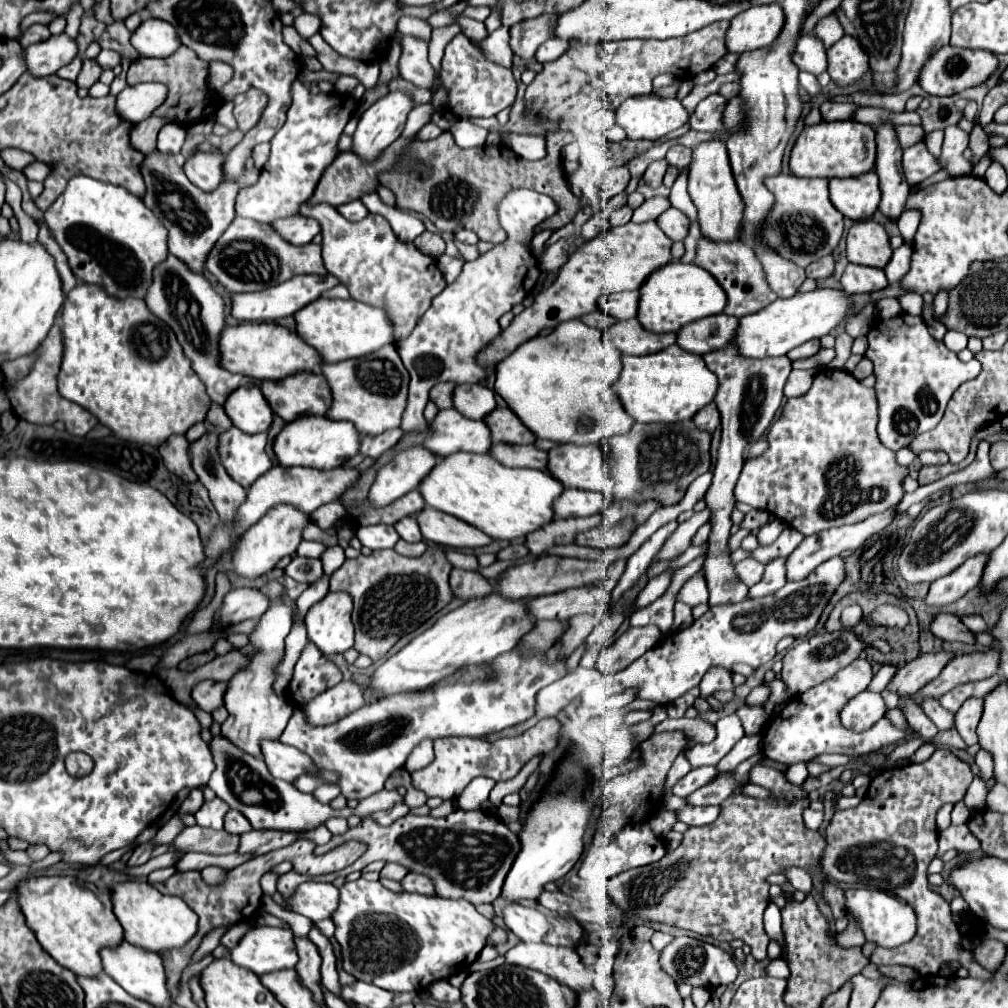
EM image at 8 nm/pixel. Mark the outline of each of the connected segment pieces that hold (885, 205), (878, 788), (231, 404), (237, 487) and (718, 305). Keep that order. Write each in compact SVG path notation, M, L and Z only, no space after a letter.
M891 124L877 128L877 162L875 172L881 186L881 204L879 210L893 222L905 212L905 202L909 198L909 184L901 168L903 148L897 142L895 130Z
M939 748L923 764L907 764L881 770L871 780L867 796L853 810L837 810L827 826L827 848L823 852L823 872L837 882L861 882L875 888L891 888L917 914L917 934L897 948L877 948L871 962L903 964L919 970L919 974L937 974L943 962L959 962L969 970L971 978L991 980L993 974L973 958L973 950L961 946L961 932L953 922L949 902L929 888L927 868L937 854L937 824L935 816L947 802L963 800L973 772L969 764L959 760L951 750Z
M245 384L239 392L231 392L225 402L231 422L245 434L267 432L273 424L273 410L265 400L259 384Z
M205 432L201 438L189 444L189 454L193 470L197 478L203 482L203 486L209 490L209 496L221 520L227 520L227 516L231 516L231 512L235 510L235 504L243 502L245 488L239 482L231 480L221 462L219 434Z
M667 264L653 272L643 286L639 288L641 300L639 300L639 312L637 320L647 328L649 332L677 332L687 322L707 318L713 314L721 314L727 306L727 296L719 282L697 264Z

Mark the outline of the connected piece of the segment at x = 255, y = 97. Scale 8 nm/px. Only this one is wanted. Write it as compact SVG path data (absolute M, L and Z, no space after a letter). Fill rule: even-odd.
M249 90L235 96L233 104L233 116L239 124L239 130L247 132L247 128L253 128L257 124L263 108L267 106L267 96L259 90Z

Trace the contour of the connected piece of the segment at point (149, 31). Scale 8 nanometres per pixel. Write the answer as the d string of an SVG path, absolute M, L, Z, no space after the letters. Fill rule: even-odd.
M149 18L149 20L143 20L141 26L133 32L131 44L137 48L141 56L167 58L173 52L177 52L177 48L181 46L181 40L169 22Z

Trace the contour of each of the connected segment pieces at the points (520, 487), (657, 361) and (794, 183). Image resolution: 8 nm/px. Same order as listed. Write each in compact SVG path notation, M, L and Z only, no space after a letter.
M459 452L443 458L419 484L419 492L423 492L427 506L465 520L495 540L525 538L553 522L553 502L563 490L565 486L549 472L509 468L493 456L479 456L473 452Z
M677 344L647 356L623 356L621 380L615 384L615 392L623 400L623 408L637 422L663 422L675 424L691 420L701 408L715 400L719 390L719 378L709 372L703 356L689 354Z
M779 174L767 178L765 184L775 196L775 208L767 218L763 232L763 240L771 248L777 248L783 258L803 268L837 248L843 234L843 214L829 200L829 180Z

